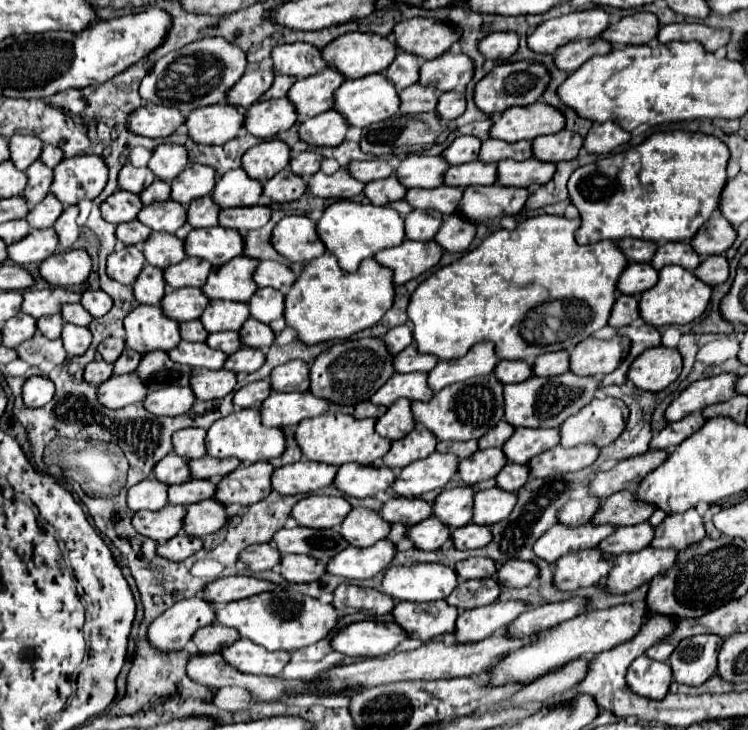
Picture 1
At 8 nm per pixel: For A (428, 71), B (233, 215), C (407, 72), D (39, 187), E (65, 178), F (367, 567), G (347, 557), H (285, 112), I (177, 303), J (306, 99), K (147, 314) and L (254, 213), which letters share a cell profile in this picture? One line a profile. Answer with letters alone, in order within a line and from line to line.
A
B L
C
D
E
F G
H
I
J
K

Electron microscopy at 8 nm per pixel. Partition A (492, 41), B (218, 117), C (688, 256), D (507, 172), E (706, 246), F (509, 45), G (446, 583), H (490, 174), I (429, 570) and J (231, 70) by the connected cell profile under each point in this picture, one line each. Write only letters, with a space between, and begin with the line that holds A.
A F
B
C
D
E
G I
H
J

